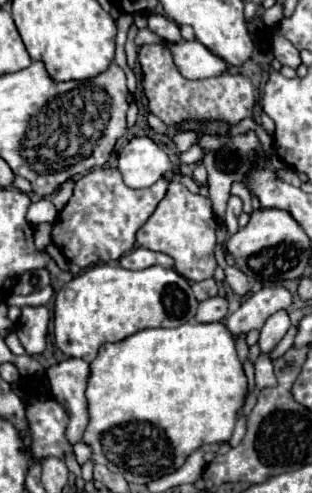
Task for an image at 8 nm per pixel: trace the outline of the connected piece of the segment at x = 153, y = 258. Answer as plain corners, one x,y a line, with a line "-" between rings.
135,248
131,250
129,254
125,254
119,264
127,270
143,270
143,268
149,268
149,266
163,266
163,268
173,268
173,260
167,256
167,254
161,254
161,252
153,252
153,250
147,250
147,248

